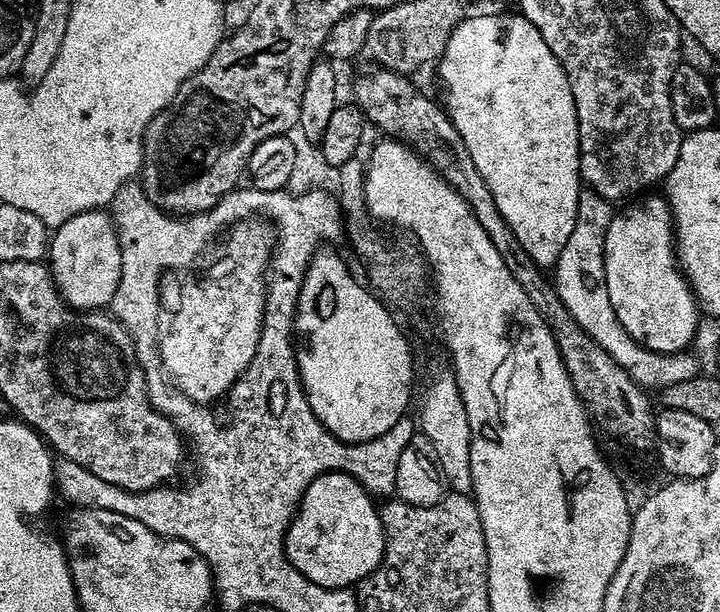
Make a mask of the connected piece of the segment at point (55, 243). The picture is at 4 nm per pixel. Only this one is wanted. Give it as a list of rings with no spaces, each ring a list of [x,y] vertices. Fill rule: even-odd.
[[[104,210],[83,212],[51,233],[50,247],[46,252],[47,259],[52,259],[50,275],[56,282],[60,299],[69,309],[103,309],[119,288],[124,252],[116,237],[116,228],[106,213]]]

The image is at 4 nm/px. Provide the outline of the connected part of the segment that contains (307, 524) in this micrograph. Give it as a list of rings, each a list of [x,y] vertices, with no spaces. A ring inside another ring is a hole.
[[[327,472],[314,478],[284,535],[288,561],[307,580],[323,588],[359,585],[384,558],[384,527],[377,505],[372,503],[370,493],[345,472]]]

